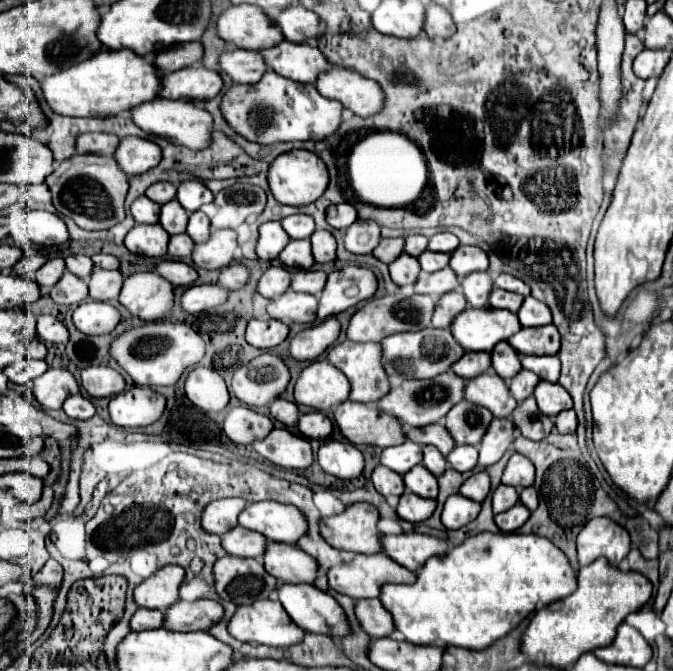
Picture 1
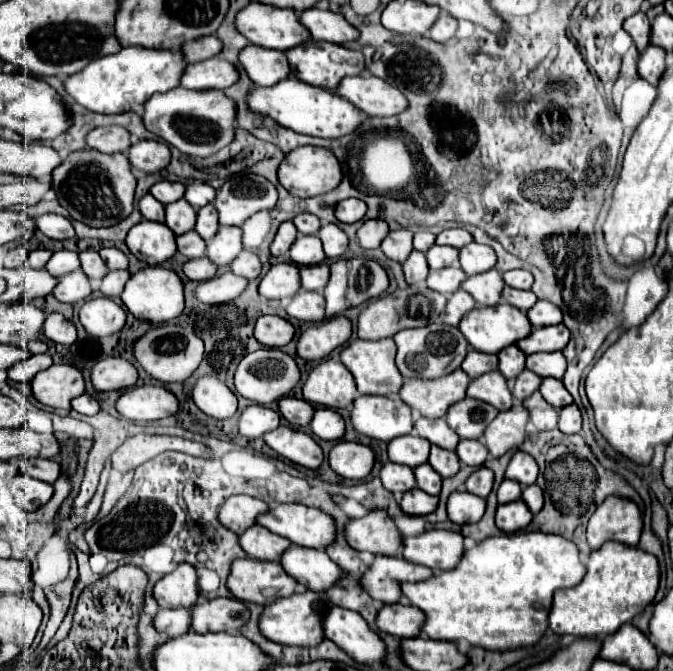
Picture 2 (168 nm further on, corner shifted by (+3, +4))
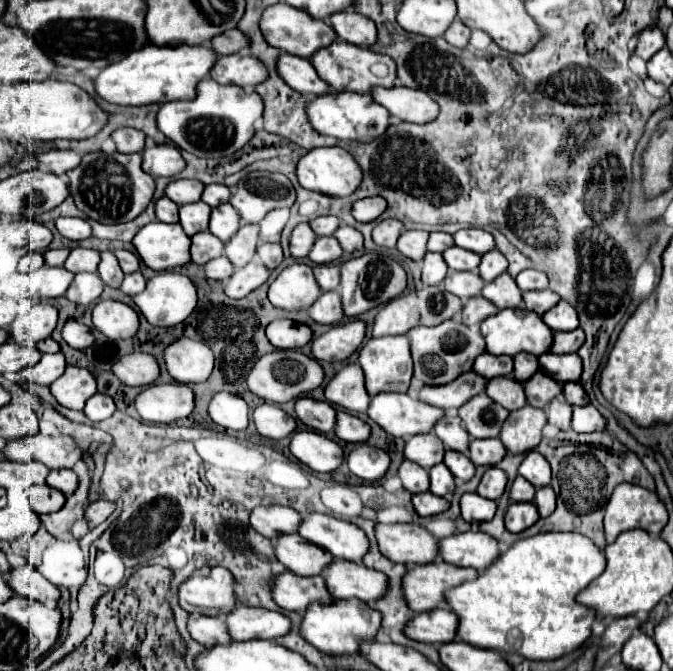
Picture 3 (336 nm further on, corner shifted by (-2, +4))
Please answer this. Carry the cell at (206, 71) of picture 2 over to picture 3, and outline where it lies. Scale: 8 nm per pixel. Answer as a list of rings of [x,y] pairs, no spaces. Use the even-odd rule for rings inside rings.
[[[231,54],[231,56],[219,56],[209,76],[219,84],[235,84],[241,88],[253,88],[255,84],[267,78],[267,68],[249,54],[245,56]]]

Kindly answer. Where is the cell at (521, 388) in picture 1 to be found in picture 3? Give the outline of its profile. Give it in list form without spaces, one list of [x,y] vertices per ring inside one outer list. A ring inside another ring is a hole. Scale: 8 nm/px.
[[[535,372],[525,384],[525,394],[527,394],[527,404],[535,406],[535,408],[547,408],[549,400],[553,400],[555,396],[561,396],[561,384],[555,382],[551,376],[547,376],[545,372]]]

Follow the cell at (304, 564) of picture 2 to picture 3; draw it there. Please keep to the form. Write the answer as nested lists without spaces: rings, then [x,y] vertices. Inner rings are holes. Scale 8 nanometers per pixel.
[[[331,560],[321,572],[331,598],[359,598],[363,602],[377,600],[387,586],[387,576],[357,562]]]

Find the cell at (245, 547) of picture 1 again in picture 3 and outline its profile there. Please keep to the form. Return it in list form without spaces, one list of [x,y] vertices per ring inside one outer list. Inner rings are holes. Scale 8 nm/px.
[[[283,534],[273,544],[275,558],[299,576],[317,576],[333,556],[323,548],[303,540],[299,534]]]

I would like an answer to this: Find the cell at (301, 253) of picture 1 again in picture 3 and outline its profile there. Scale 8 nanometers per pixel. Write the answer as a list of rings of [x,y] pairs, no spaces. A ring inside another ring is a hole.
[[[333,236],[317,238],[309,252],[309,260],[313,264],[331,264],[331,262],[337,262],[339,258],[343,258],[343,250]]]

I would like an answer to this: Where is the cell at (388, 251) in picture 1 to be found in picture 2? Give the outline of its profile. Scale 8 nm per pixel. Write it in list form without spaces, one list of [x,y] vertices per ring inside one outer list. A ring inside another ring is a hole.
[[[398,230],[398,232],[390,232],[386,236],[386,240],[382,242],[380,250],[390,258],[390,260],[396,260],[396,262],[406,262],[406,258],[410,256],[410,252],[414,250],[412,246],[412,232],[410,230]]]

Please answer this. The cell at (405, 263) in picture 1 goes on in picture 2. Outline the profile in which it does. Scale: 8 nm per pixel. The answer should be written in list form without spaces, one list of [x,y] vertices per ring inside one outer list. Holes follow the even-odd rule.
[[[414,250],[408,258],[406,264],[402,264],[404,268],[404,276],[406,276],[406,282],[408,284],[418,284],[418,282],[424,282],[426,276],[428,276],[428,260],[422,252]]]

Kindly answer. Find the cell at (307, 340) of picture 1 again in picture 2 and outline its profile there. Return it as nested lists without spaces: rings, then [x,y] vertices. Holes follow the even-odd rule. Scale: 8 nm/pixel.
[[[334,316],[324,322],[312,324],[298,340],[298,356],[304,360],[322,360],[334,348],[348,342],[352,322],[346,316]]]

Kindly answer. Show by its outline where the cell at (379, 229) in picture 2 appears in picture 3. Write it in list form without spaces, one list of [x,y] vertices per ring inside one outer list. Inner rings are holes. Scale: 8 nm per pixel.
[[[381,220],[377,226],[375,226],[375,232],[373,232],[373,242],[377,246],[385,246],[385,248],[395,248],[395,242],[397,238],[401,236],[403,232],[403,224],[399,220]]]

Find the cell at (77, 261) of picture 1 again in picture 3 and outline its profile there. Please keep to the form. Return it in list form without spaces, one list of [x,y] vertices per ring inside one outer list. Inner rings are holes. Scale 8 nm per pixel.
[[[101,252],[101,262],[97,266],[97,274],[111,288],[117,288],[123,282],[123,270],[119,268],[113,252]]]

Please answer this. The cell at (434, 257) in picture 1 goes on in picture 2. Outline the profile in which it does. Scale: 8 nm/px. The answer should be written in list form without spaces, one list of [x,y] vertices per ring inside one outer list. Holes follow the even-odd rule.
[[[434,244],[426,252],[426,258],[428,258],[428,264],[430,264],[432,270],[446,268],[446,266],[452,266],[458,260],[458,250],[452,248],[452,246],[438,246],[438,244]]]

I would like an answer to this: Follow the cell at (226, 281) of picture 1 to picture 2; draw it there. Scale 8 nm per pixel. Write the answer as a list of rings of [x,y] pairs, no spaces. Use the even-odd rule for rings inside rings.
[[[244,250],[244,252],[230,264],[230,270],[232,270],[234,274],[242,274],[244,278],[252,280],[252,278],[258,278],[258,276],[260,276],[262,262],[260,262],[260,258],[258,258],[254,252]]]

